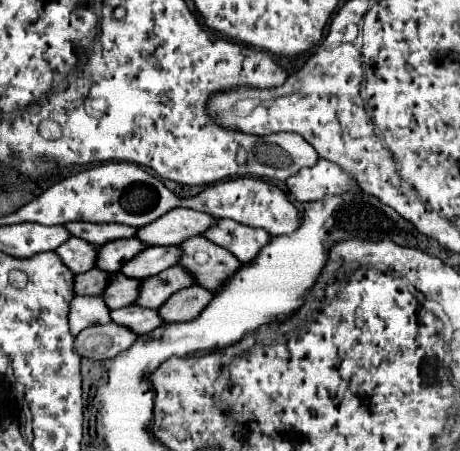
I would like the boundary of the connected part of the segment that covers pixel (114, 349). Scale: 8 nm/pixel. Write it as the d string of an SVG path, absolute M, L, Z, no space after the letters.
M109 322L103 326L91 326L79 332L75 338L75 352L79 352L81 358L107 360L127 350L135 340L137 340L137 334L133 334L129 328Z

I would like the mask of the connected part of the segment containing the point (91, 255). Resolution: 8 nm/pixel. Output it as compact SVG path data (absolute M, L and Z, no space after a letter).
M69 238L59 248L55 248L55 254L71 268L71 272L87 272L95 266L97 248L93 244L87 244L85 240Z

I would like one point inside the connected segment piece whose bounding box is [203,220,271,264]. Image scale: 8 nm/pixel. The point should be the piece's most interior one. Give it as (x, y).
(244, 243)

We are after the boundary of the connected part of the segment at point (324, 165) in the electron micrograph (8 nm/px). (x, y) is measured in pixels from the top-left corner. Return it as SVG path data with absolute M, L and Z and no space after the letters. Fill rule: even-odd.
M319 160L311 168L301 168L295 176L289 176L285 184L297 202L315 202L327 192L343 194L357 188L355 180L347 172L341 172L339 166L327 160Z

